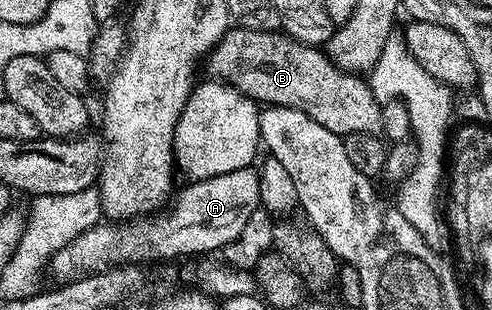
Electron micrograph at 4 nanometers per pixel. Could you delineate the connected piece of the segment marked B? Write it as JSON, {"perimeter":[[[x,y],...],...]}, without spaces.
{"perimeter":[[[234,25],[209,53],[206,62],[213,78],[229,83],[259,105],[296,107],[312,117],[316,125],[324,125],[324,129],[343,137],[356,133],[382,135],[382,108],[373,96],[369,82],[357,74],[339,70],[321,46],[302,43],[281,30],[257,31]]]}

